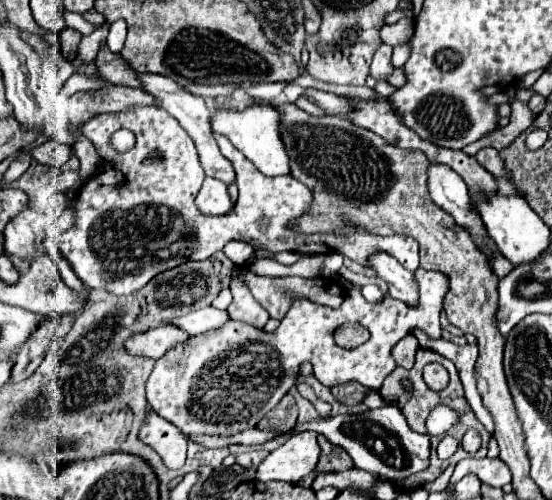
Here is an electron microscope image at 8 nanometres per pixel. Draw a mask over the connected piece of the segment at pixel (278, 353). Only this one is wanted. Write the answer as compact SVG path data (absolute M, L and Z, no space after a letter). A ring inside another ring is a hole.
M422 268L416 270L416 280L420 284L420 304L416 308L410 308L394 298L384 298L380 304L370 304L364 300L358 288L352 288L348 296L344 298L340 308L322 308L318 304L310 304L310 300L296 300L290 306L290 312L282 318L276 332L268 334L264 330L258 330L250 324L242 322L226 322L222 328L208 330L198 336L190 336L186 342L170 348L154 366L148 382L146 382L146 398L152 410L172 422L176 428L186 432L210 432L210 434L222 434L232 436L234 432L242 432L246 428L254 428L258 420L262 420L276 404L282 400L282 396L296 384L298 366L302 362L312 362L318 372L318 380L328 380L328 386L344 384L344 382L358 382L366 388L378 390L382 386L382 380L396 368L396 362L392 358L392 348L414 328L422 328L432 338L440 338L440 312L442 312L442 300L446 294L446 276L438 272L426 272ZM346 322L358 322L366 330L370 330L370 342L364 342L364 346L358 346L354 350L346 350L336 346L334 332L338 326Z

